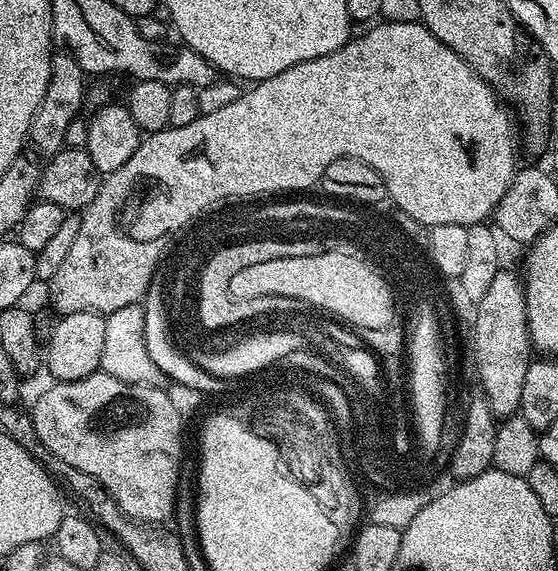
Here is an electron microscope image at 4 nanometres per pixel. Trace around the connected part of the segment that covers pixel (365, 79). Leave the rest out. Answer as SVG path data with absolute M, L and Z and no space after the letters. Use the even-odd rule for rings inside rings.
M383 20L364 30L367 31L360 38L352 37L341 48L337 48L337 52L329 52L325 56L317 56L313 60L293 64L293 68L289 68L277 76L254 83L251 89L255 90L244 89L239 98L233 100L233 104L227 105L226 108L220 108L218 112L200 114L197 120L193 120L193 124L185 124L185 128L173 126L165 130L158 130L156 134L146 135L140 141L137 152L133 152L133 156L129 156L129 160L125 160L125 164L121 164L121 168L117 168L117 172L106 175L100 181L97 196L87 205L87 209L82 211L77 240L73 240L73 248L69 248L69 256L65 256L65 264L61 264L61 268L57 268L57 276L53 276L49 283L51 302L59 309L58 313L64 315L91 310L95 314L106 316L117 308L125 308L129 304L139 302L149 288L151 278L157 274L155 261L161 258L165 250L165 248L147 248L145 246L149 232L155 234L153 240L157 240L157 236L161 236L161 234L165 235L165 232L169 232L173 236L173 228L182 231L206 206L211 206L214 202L221 201L222 198L247 198L250 194L275 196L278 195L275 194L278 190L307 190L314 182L316 185L322 179L325 168L329 168L329 164L333 164L333 160L338 158L360 158L378 172L386 189L409 188L409 192L425 192L425 208L443 208L443 220L447 220L447 228L452 226L470 227L486 223L494 215L501 196L505 196L509 184L515 179L517 173L515 157L519 154L519 146L521 150L521 138L518 133L511 134L512 111L491 89L491 85L485 79L476 76L473 68L469 68L469 64L465 64L465 60L461 60L461 56L457 56L457 52L453 52L453 48L441 44L441 40L437 40L437 36L433 36L433 32L429 32L422 21L388 22ZM133 190L137 190L137 196L139 194L143 196L145 190L147 190L147 194L151 194L147 198L147 200L151 200L151 202L147 202L147 220L151 222L151 226L155 226L155 230L145 230L145 234L143 234L143 230L137 228L139 240L125 238L123 230L113 228L113 218L111 218L111 204L117 204L117 208L119 208L119 204L129 204L135 198Z

